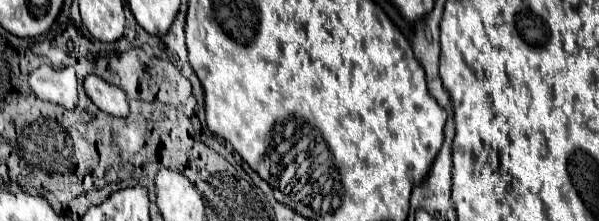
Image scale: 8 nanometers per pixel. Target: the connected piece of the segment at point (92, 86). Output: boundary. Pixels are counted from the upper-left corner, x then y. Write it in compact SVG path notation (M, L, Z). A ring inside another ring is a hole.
M87 75L83 87L85 87L89 99L101 111L115 115L115 117L127 117L129 115L129 99L121 87L111 85L97 75Z

